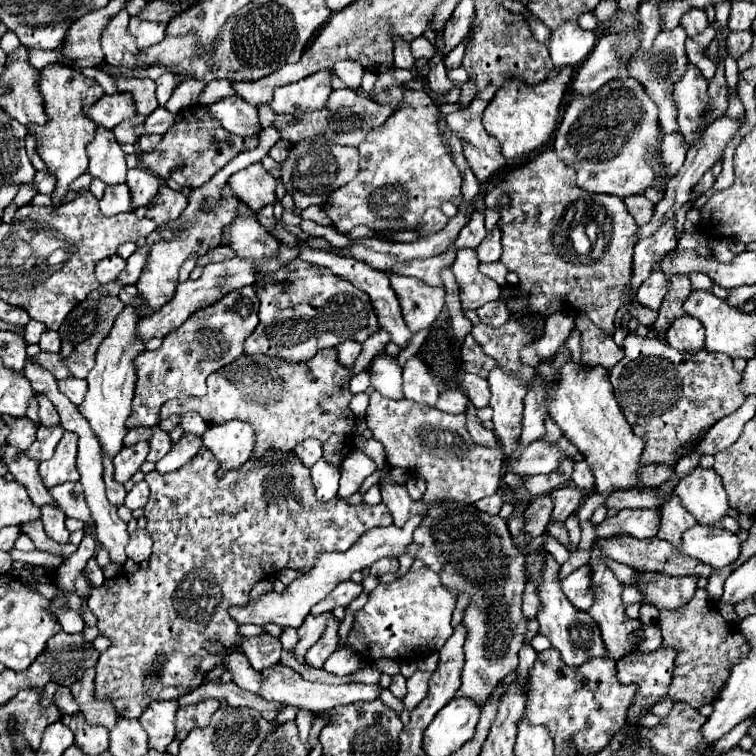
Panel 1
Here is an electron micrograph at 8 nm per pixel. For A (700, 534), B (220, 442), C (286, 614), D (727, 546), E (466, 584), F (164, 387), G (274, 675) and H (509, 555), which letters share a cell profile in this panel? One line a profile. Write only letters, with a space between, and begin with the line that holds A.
A D
B
C
E H
F
G

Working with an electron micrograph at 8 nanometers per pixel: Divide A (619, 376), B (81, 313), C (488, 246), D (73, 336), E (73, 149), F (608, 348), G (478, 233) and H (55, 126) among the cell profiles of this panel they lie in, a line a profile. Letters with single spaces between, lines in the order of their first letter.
A
B D
C
E H
F
G

